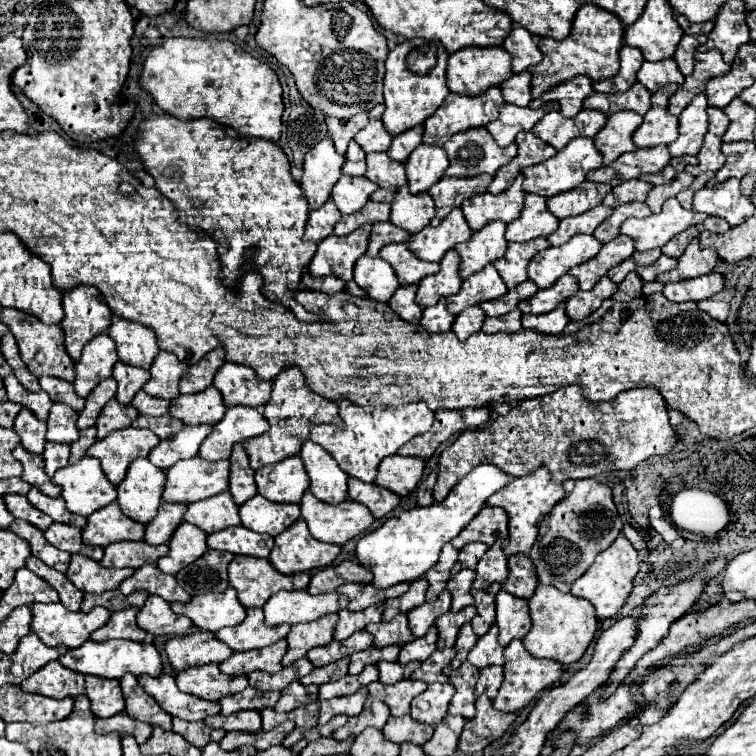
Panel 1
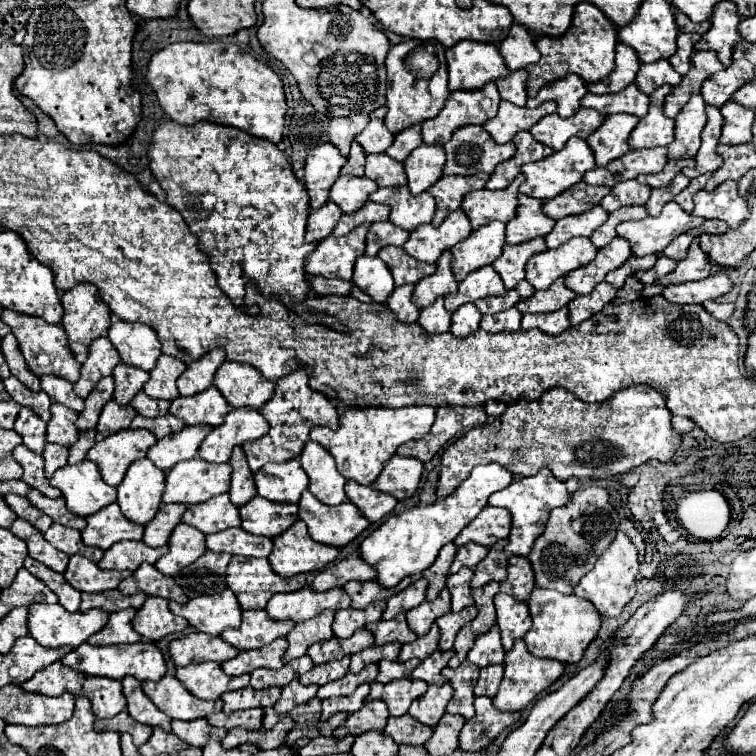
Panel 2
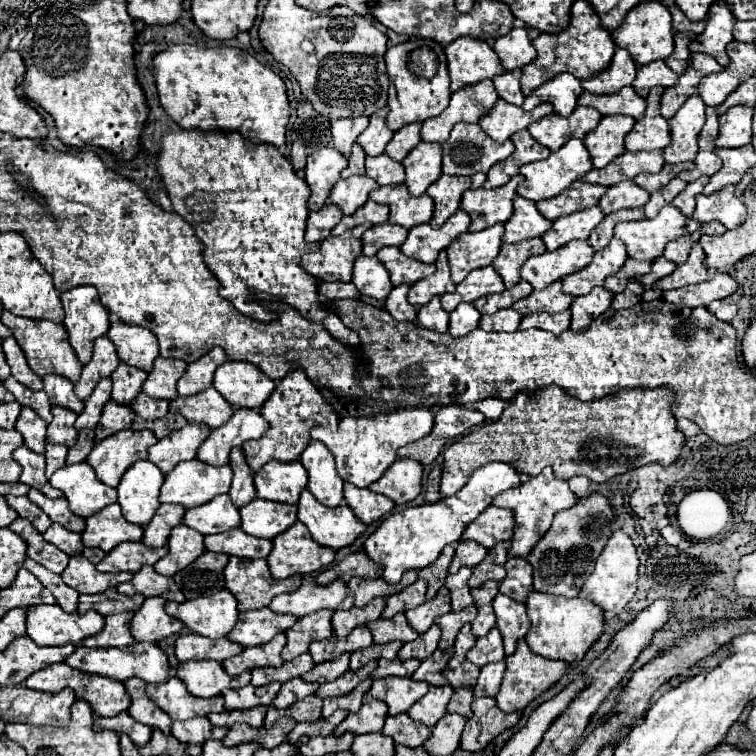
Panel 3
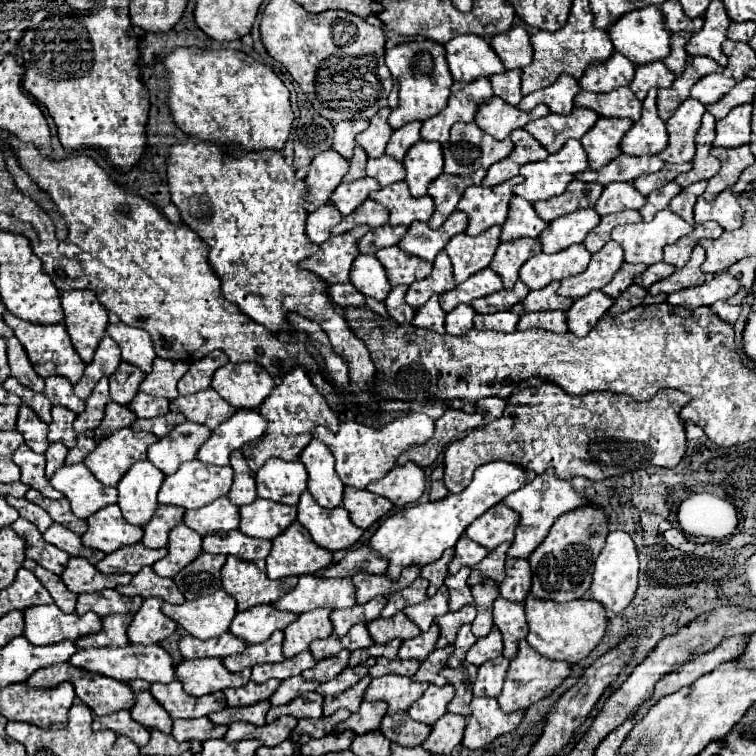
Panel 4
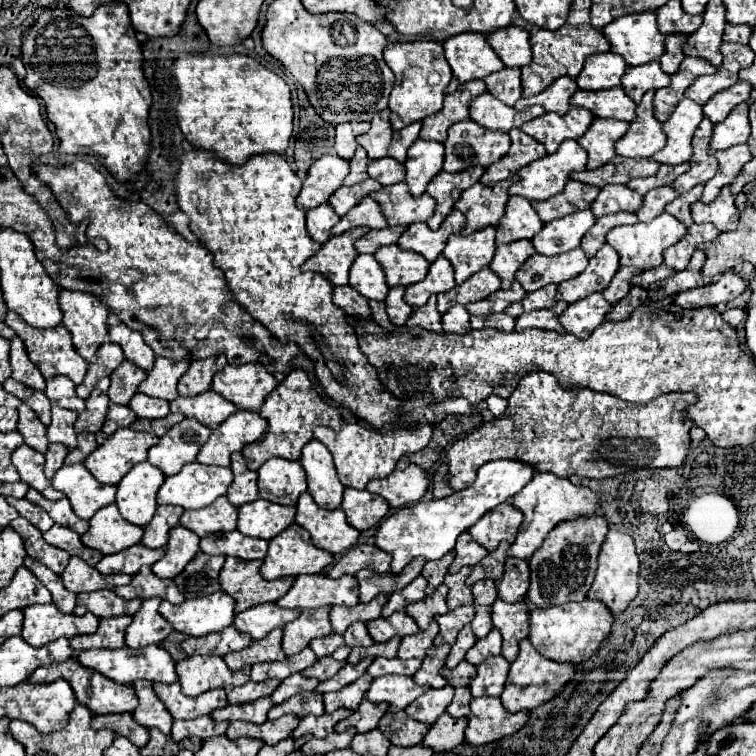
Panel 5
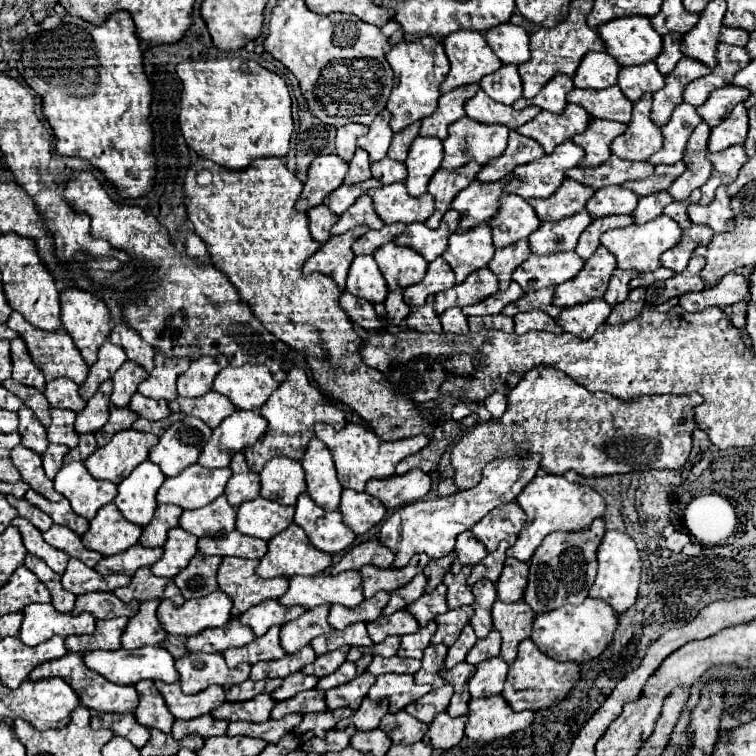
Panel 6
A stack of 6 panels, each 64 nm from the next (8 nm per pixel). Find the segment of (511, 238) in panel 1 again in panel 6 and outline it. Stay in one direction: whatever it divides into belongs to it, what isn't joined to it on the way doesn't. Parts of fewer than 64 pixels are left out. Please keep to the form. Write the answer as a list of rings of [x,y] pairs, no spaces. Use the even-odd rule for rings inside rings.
[[[502,194],[498,212],[488,220],[488,226],[492,228],[494,246],[504,248],[530,236],[540,226],[540,220],[536,220],[534,208],[524,198]]]

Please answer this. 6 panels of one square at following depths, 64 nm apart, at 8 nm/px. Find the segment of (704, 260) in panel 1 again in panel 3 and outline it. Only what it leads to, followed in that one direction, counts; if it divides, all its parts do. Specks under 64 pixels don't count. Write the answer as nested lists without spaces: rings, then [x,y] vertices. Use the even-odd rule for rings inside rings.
[[[700,242],[694,244],[686,264],[678,266],[670,276],[660,278],[656,284],[652,284],[652,290],[676,290],[682,286],[690,286],[690,284],[700,284],[708,280],[708,270],[704,268],[704,250],[700,246]]]

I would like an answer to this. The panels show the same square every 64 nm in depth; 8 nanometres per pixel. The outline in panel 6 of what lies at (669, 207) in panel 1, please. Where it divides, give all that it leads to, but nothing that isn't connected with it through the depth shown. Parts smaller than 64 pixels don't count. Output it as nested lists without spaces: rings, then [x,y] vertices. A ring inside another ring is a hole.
[[[662,214],[662,216],[658,216],[656,220],[650,220],[644,226],[632,224],[628,228],[608,230],[608,232],[604,232],[600,236],[600,244],[614,254],[618,268],[622,268],[622,270],[638,270],[638,272],[654,272],[656,268],[660,268],[662,252],[676,246],[680,242],[680,236],[682,236],[680,226],[672,218]]]

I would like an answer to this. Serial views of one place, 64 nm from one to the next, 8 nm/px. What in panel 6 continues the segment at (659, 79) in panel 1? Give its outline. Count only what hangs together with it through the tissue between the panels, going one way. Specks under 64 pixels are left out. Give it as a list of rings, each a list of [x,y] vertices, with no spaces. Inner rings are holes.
[[[654,62],[638,64],[632,68],[622,68],[618,74],[618,86],[630,102],[640,100],[644,92],[656,92],[664,88],[664,76],[658,72]]]

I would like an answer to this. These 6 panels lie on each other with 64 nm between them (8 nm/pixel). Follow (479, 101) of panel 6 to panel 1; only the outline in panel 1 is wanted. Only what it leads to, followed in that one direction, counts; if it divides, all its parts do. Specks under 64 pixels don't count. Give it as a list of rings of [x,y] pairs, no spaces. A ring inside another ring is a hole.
[[[504,102],[504,108],[500,108],[500,116],[498,116],[492,124],[486,124],[486,130],[492,134],[492,138],[498,142],[498,146],[508,146],[508,144],[514,142],[514,138],[516,138],[518,132],[522,132],[522,130],[532,130],[534,124],[536,124],[546,112],[548,112],[546,108],[532,110],[532,108],[520,108],[520,106],[514,106],[514,104]]]

